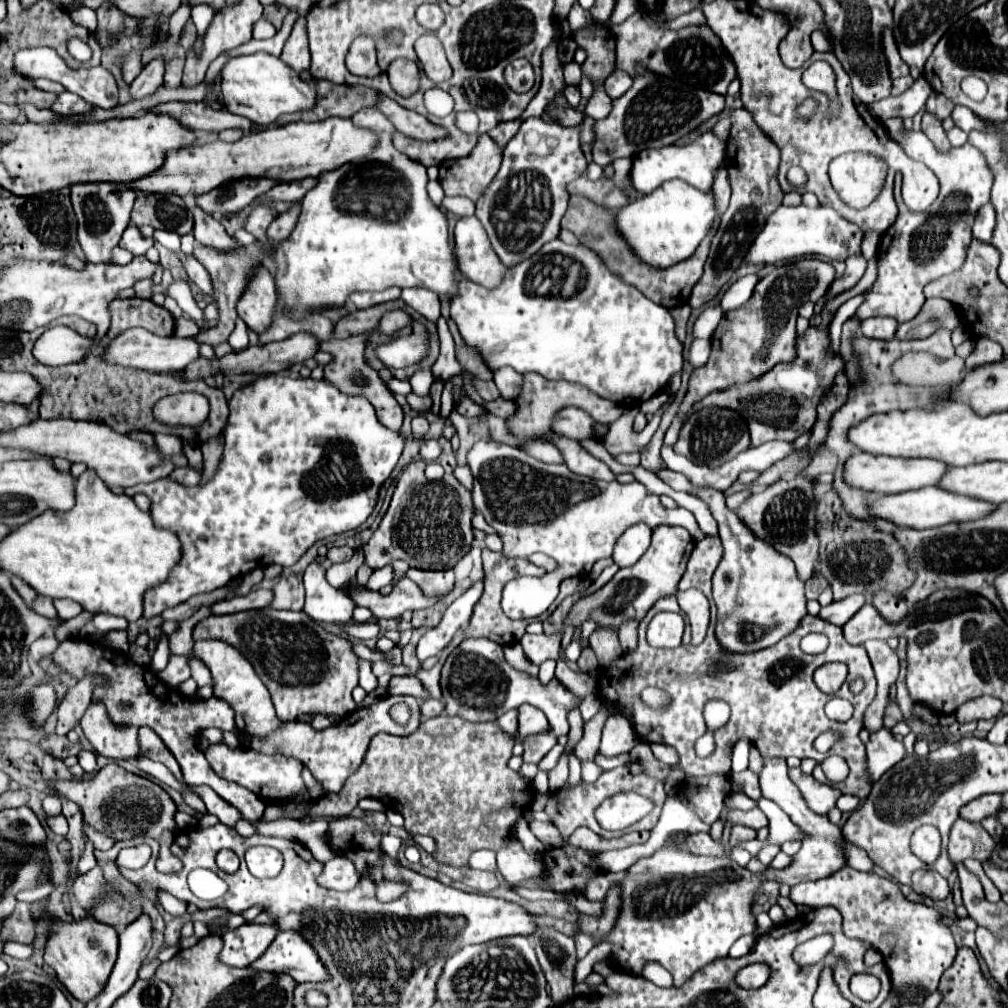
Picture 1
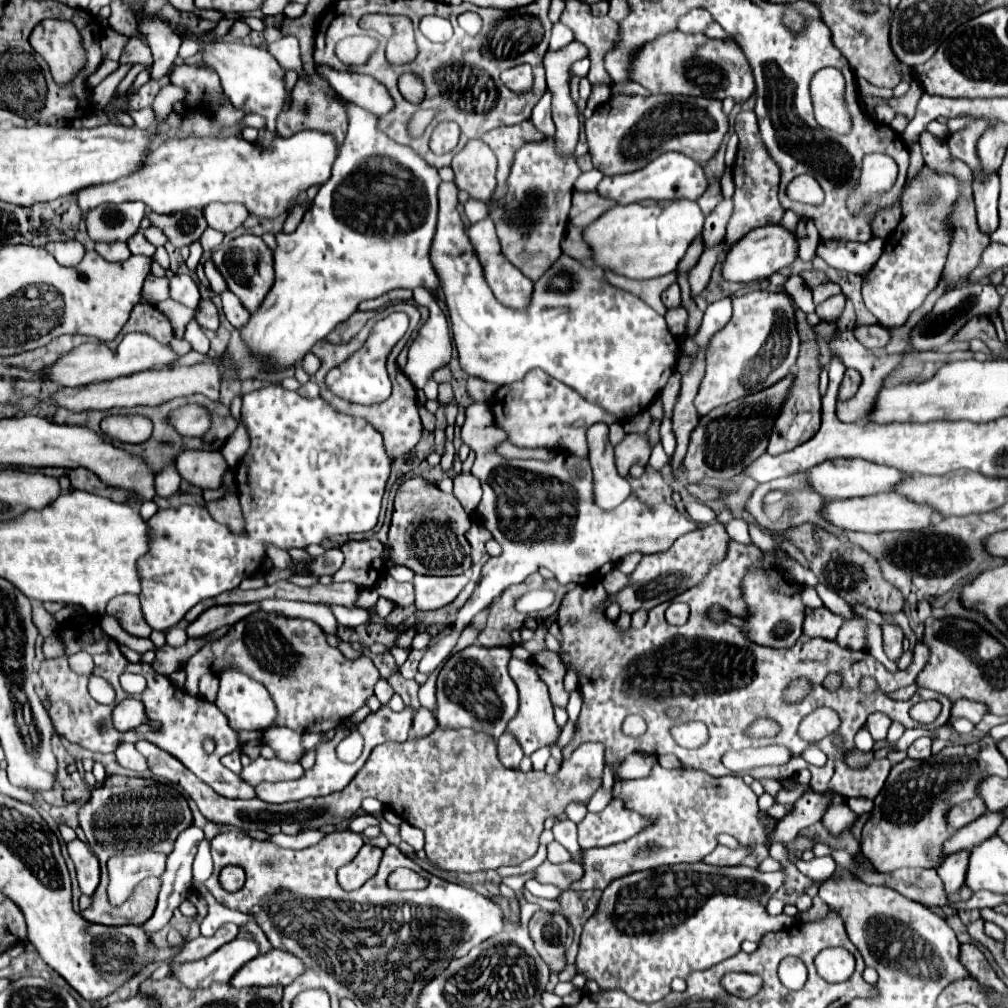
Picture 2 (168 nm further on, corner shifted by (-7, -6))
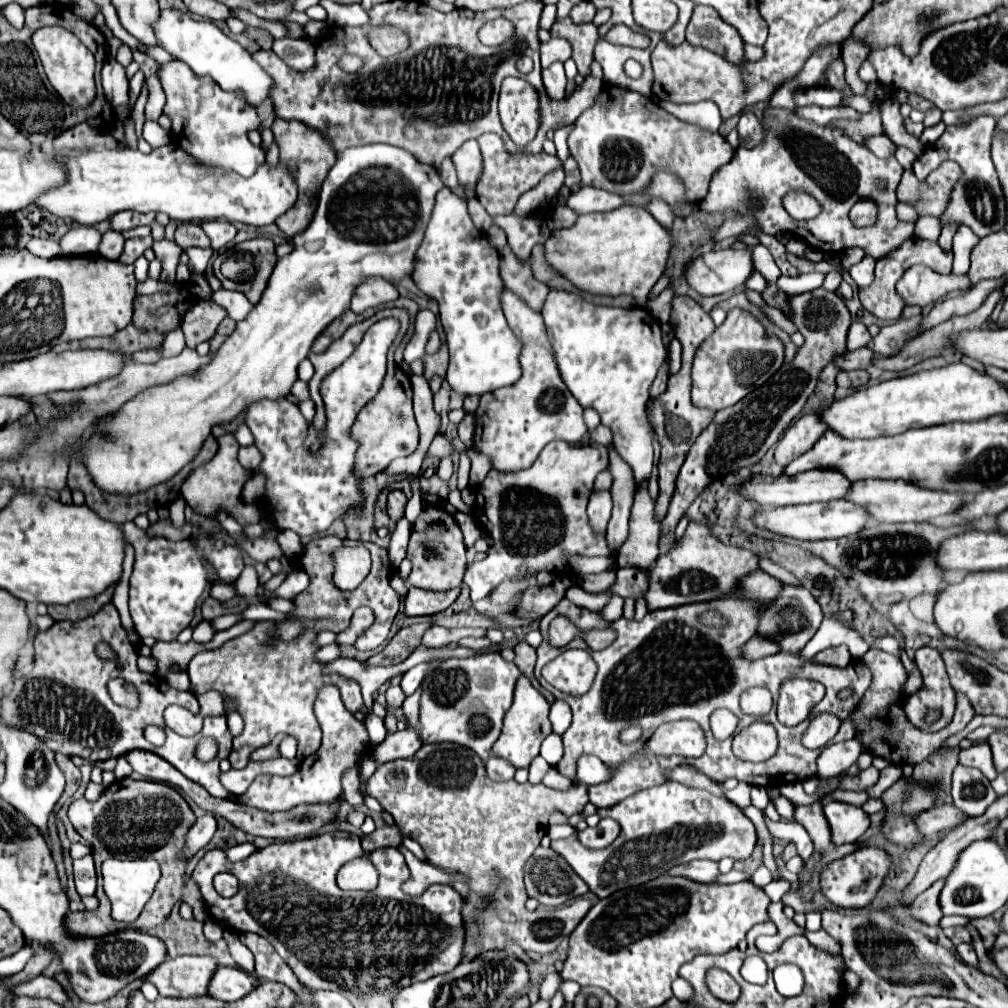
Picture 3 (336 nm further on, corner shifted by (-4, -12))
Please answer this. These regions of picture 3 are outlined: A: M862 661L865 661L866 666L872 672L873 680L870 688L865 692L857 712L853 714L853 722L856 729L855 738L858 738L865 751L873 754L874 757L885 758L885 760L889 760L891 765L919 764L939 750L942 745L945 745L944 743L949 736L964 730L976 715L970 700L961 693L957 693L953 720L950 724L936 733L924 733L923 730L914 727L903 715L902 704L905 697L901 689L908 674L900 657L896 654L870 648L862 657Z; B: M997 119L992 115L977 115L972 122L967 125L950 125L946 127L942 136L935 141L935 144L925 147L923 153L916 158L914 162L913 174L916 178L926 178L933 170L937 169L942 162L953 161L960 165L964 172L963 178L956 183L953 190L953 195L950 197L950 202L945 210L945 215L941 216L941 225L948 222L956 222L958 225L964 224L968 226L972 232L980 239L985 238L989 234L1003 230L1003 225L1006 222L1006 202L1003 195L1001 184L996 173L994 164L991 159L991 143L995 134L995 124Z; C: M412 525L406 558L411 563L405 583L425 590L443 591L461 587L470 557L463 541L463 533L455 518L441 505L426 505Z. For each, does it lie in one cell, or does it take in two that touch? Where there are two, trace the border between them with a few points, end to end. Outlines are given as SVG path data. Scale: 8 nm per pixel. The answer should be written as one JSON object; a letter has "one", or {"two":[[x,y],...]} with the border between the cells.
{"A":"one","B":"one","C":"one"}

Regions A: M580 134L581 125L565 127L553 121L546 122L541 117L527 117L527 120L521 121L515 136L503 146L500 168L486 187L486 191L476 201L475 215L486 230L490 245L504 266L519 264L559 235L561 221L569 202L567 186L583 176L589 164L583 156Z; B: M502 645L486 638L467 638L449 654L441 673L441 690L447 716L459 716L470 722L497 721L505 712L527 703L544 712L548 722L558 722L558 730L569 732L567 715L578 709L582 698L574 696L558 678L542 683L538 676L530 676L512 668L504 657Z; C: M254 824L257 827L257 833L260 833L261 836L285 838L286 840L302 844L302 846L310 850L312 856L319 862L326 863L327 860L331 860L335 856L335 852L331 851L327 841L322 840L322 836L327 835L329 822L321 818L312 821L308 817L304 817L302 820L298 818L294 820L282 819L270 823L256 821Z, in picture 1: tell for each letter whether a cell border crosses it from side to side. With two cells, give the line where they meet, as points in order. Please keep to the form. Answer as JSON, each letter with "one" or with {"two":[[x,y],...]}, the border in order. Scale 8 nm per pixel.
{"A":"one","B":"one","C":"one"}

